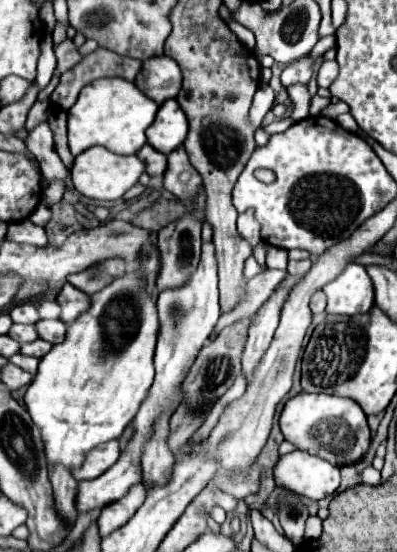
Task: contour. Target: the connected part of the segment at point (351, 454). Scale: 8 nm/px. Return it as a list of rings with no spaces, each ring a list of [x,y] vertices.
[[[302,391],[296,397],[288,399],[280,415],[280,429],[284,433],[284,439],[294,443],[298,449],[308,451],[310,455],[318,455],[338,467],[362,459],[370,445],[370,429],[362,407],[352,399],[342,399],[326,393]]]

